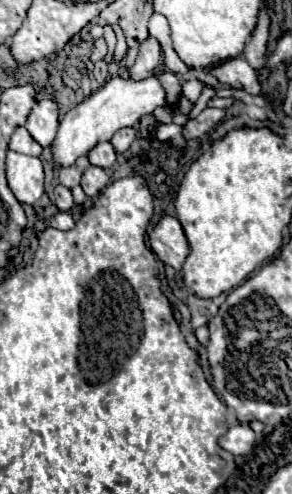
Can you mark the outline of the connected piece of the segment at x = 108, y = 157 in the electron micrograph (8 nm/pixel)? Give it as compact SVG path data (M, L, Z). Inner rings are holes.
M101 142L97 144L91 152L89 152L89 162L93 166L99 166L103 170L111 170L115 164L115 150L109 142Z

